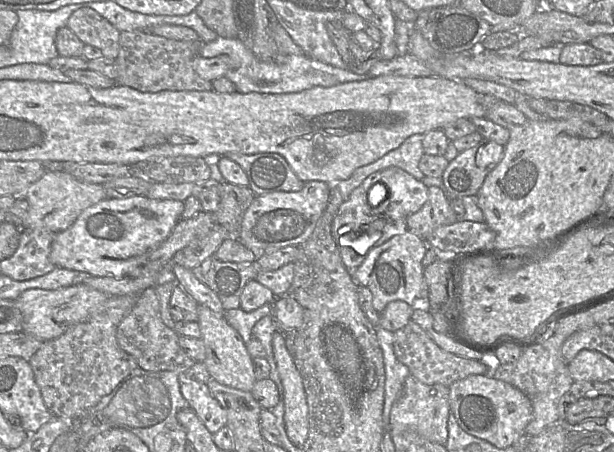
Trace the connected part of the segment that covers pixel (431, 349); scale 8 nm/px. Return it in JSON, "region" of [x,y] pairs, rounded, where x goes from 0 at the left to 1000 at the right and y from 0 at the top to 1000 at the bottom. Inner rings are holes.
{"region":[[[674,710],[642,735],[640,774],[647,794],[664,812],[668,827],[694,852],[733,854],[765,830],[792,830],[793,810],[780,796],[744,788],[718,772]]]}

